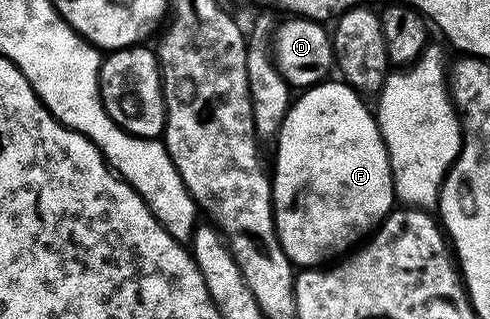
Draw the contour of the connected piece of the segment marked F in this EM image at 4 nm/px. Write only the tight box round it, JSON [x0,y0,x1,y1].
[271,79,396,267]

